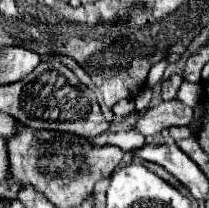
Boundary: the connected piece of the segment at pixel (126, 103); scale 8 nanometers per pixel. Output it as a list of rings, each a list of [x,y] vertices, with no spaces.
[[[124,99],[124,101],[116,103],[112,111],[114,111],[114,115],[116,115],[118,119],[122,119],[122,117],[128,117],[130,113],[134,113],[134,101],[130,101],[130,99]]]

